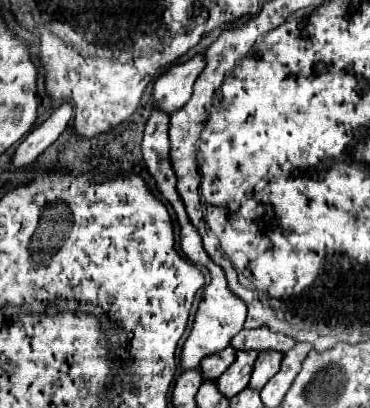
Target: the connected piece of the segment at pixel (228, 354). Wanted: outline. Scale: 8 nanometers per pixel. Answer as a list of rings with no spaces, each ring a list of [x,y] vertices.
[[[229,347],[219,351],[219,355],[211,355],[211,357],[203,359],[203,363],[199,365],[201,379],[203,381],[217,381],[233,361],[235,361],[235,351],[231,351]]]

